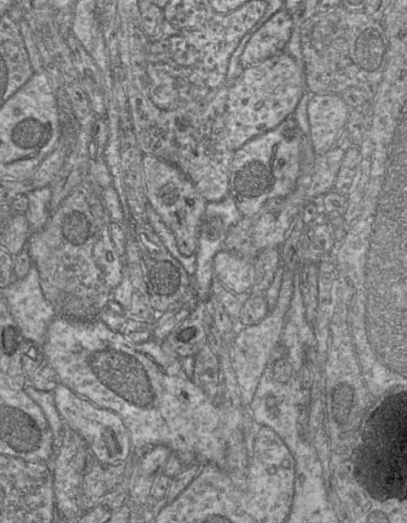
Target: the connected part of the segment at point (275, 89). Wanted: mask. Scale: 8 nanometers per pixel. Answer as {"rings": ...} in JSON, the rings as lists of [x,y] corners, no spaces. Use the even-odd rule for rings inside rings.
{"rings":[[[284,52],[245,68],[228,88],[225,112],[228,148],[236,151],[248,141],[276,128],[281,122],[292,117],[306,91],[302,63]]]}

